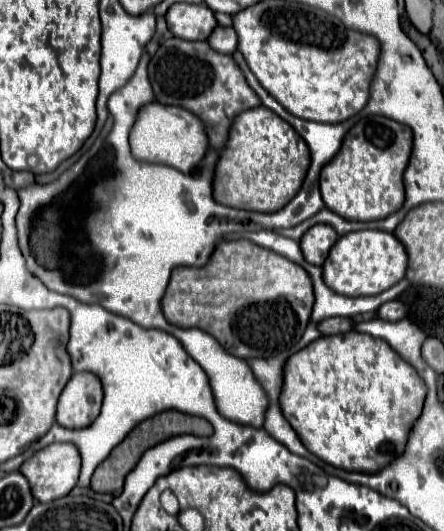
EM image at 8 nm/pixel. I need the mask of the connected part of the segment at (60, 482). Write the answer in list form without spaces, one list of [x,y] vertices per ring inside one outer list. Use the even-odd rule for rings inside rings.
[[[52,442],[28,458],[20,472],[28,478],[34,498],[50,502],[66,496],[76,486],[80,452],[70,442]]]

